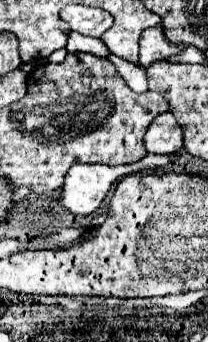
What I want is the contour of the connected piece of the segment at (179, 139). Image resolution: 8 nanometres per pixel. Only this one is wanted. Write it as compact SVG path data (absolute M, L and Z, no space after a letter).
M166 111L164 115L152 121L142 141L144 141L146 153L164 155L164 153L174 153L182 149L184 133L180 131L180 127L176 127L176 119L172 119L172 113Z

